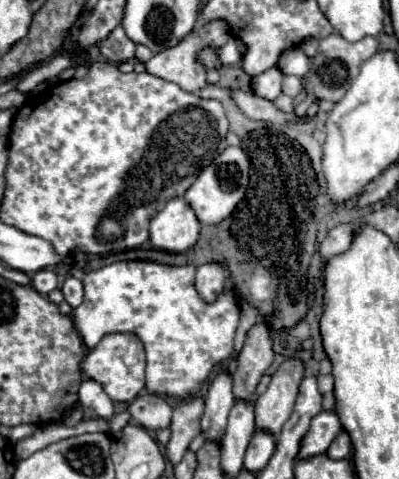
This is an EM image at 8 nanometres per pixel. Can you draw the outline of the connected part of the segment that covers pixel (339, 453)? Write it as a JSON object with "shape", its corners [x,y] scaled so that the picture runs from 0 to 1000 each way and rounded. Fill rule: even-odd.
{"shape":[[[855,900],[840,921],[830,925],[830,933],[820,937],[820,954],[830,958],[870,958],[870,950],[880,946],[880,916],[865,900]]]}

